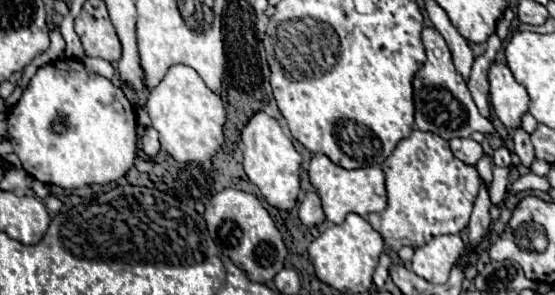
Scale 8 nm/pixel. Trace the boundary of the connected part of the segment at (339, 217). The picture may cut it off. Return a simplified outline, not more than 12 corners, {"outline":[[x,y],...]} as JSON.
{"outline":[[326,155],[310,161],[330,223],[388,207],[380,167],[348,171]]}

